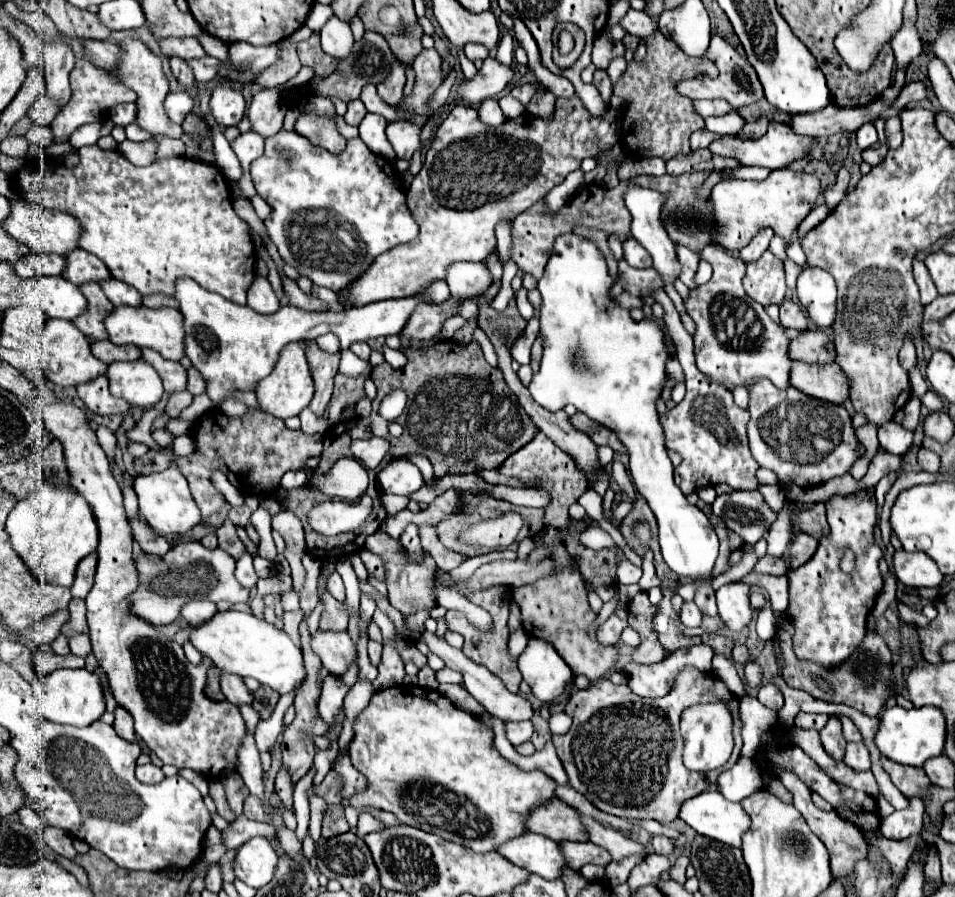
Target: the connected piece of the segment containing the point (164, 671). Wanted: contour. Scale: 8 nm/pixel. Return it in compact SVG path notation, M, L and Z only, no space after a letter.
M41 398L33 400L29 410L39 414L47 424L49 434L63 444L65 464L73 488L87 500L97 520L99 566L95 586L85 600L87 624L93 654L107 674L117 706L125 708L133 716L137 736L159 756L163 764L191 768L207 778L219 778L237 770L237 752L241 748L245 726L237 706L227 700L215 702L205 696L205 678L211 668L209 658L203 658L203 664L193 666L175 640L167 638L155 626L149 626L145 620L135 618L127 610L125 596L137 590L137 572L131 556L133 534L125 516L121 488L111 474L109 460L99 446L95 432L89 428L83 410L67 402L45 404Z

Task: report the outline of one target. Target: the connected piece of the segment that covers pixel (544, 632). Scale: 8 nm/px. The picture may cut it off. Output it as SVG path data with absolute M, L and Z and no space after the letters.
M559 564L553 576L517 588L515 598L521 608L525 634L549 640L555 646L555 650L563 656L563 660L571 666L575 676L585 674L591 682L597 682L615 666L619 650L617 646L605 646L597 640L597 614L591 610L587 602L587 588L581 572L569 568L567 564Z

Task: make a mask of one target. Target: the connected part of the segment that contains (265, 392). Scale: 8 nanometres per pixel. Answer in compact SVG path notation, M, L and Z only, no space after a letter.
M295 342L295 344L289 344L283 352L281 352L281 358L275 366L275 370L263 378L257 386L257 398L259 398L259 404L265 412L277 416L277 418L289 418L289 416L299 416L303 408L309 406L311 398L313 398L313 378L311 378L311 372L309 372L309 364L307 364L307 356L305 356L305 342Z

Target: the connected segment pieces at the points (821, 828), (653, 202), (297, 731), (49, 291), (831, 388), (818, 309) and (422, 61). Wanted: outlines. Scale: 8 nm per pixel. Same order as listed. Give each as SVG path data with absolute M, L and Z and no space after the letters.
M781 770L781 772L777 772L777 776L779 776L779 780L783 782L783 786L793 792L795 808L803 814L803 818L805 818L807 824L809 824L809 828L811 828L811 830L819 836L819 840L827 846L833 878L835 878L835 880L839 880L839 878L851 878L851 876L855 874L855 862L859 862L859 860L863 860L863 858L867 856L867 842L863 840L863 834L857 832L851 822L845 822L835 810L823 812L823 810L815 808L813 802L811 802L811 790L809 790L795 774L791 774L791 772L787 772L787 770Z
M631 186L625 194L625 206L629 208L631 216L633 216L633 222L631 222L631 232L633 232L633 238L639 240L639 244L651 254L653 258L653 268L657 270L657 274L663 278L665 284L673 284L677 278L679 278L679 272L681 272L681 264L677 260L677 254L675 254L675 244L671 242L671 238L667 236L661 220L659 220L659 214L661 214L661 206L665 202L665 196L655 192L655 190L645 190L645 188L639 188L639 186Z
M301 622L299 625L299 632L301 636L301 649L303 656L305 656L305 668L307 668L307 678L303 682L303 686L297 690L297 696L295 696L295 720L285 728L283 732L283 744L281 744L281 756L283 756L283 768L287 770L287 774L291 776L291 782L297 784L299 778L311 768L313 764L313 756L315 756L315 744L313 744L313 738L315 736L323 736L327 732L327 724L319 718L317 710L315 710L315 704L321 696L321 688L317 684L317 672L321 668L321 660L313 654L310 646L310 634L305 622Z
M29 278L23 280L21 286L17 288L17 296L21 304L27 306L41 306L41 310L49 316L49 318L65 318L65 320L75 320L77 316L87 312L87 300L81 294L79 286L73 286L69 280L65 278Z
M795 360L791 370L791 386L813 398L833 404L843 404L849 400L847 374L837 364L817 366Z
M805 268L797 278L797 298L809 318L819 328L829 328L835 322L835 280L823 268Z
M435 48L421 50L421 54L415 58L415 62L411 66L413 66L415 76L417 76L415 88L413 88L413 94L407 100L403 100L399 108L429 116L425 104L427 104L429 96L441 84L441 56L437 54Z

